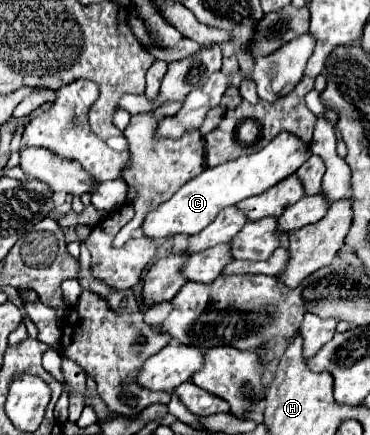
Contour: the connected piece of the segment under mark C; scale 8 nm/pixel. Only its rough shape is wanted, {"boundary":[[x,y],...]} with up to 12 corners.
{"boundary":[[280,131],[206,167],[150,211],[144,235],[194,235],[224,207],[296,173],[308,143]]}

